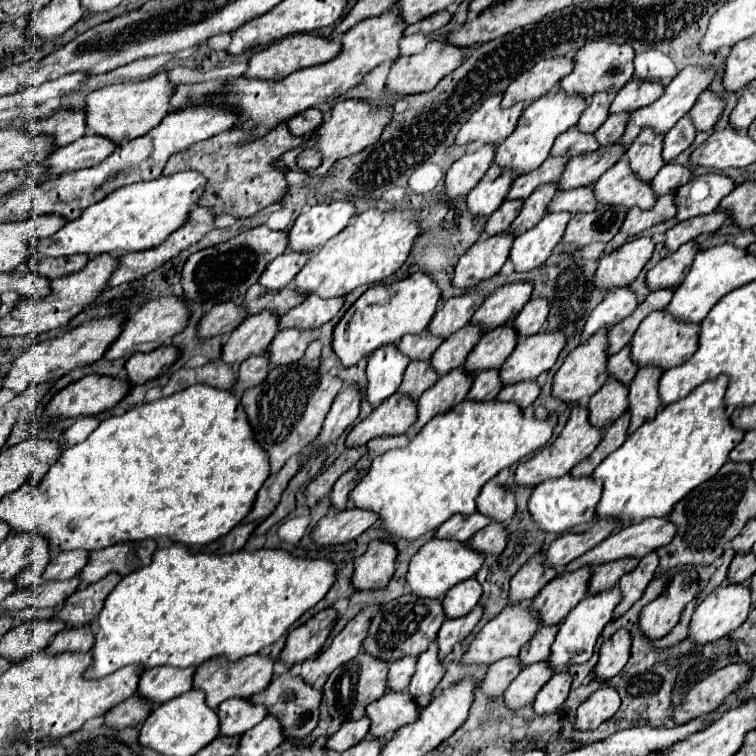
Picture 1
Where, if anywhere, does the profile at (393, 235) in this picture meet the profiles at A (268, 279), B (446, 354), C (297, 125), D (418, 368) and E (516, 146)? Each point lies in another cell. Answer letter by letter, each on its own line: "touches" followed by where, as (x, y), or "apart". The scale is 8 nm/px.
A: touches (299, 271)
B: apart
C: apart
D: apart
E: apart

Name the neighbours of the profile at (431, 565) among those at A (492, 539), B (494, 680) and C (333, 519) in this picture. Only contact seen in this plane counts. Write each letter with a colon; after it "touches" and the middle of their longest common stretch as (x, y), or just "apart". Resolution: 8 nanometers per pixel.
A: touches (474, 550)
B: apart
C: apart

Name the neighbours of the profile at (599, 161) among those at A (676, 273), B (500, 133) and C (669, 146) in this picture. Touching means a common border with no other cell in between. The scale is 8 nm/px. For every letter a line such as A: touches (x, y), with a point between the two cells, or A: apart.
A: apart
B: apart
C: apart

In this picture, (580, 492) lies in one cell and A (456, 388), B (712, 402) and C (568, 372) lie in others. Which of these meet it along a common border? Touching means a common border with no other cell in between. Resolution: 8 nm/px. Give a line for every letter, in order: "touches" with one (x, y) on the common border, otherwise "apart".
A: apart
B: touches (601, 494)
C: apart

